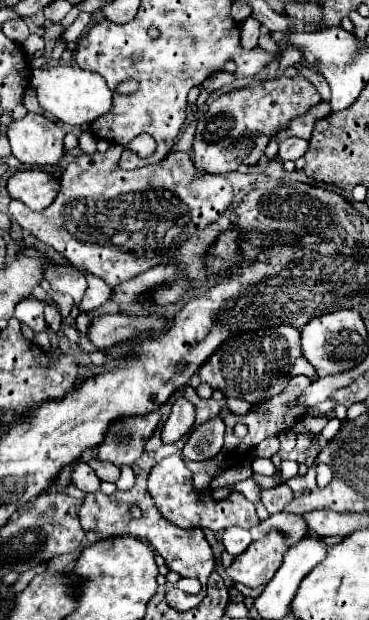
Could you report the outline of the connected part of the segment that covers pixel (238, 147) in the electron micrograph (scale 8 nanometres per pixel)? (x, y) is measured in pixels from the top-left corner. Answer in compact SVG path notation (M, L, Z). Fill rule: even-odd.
M302 75L296 77L276 77L268 79L256 87L244 87L244 89L234 89L230 93L222 93L216 97L208 111L198 119L196 135L194 135L194 163L196 167L208 171L208 173L230 173L236 171L240 165L258 165L260 157L264 155L264 149L268 147L270 139L280 131L286 129L290 121L306 115L314 105L320 103L320 94L316 87Z

